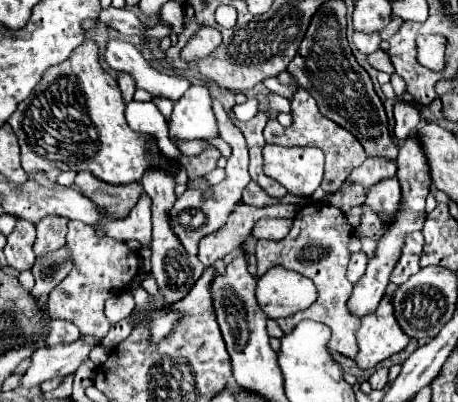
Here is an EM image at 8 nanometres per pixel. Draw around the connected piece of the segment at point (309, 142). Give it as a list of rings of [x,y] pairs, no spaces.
[[[297,86],[297,92],[293,96],[291,102],[291,114],[293,114],[293,126],[291,128],[283,128],[279,122],[269,122],[265,126],[265,140],[267,144],[281,144],[281,146],[317,146],[323,150],[325,154],[325,178],[321,182],[321,188],[325,192],[335,192],[339,190],[339,186],[347,180],[349,172],[357,166],[363,164],[363,160],[367,158],[365,150],[361,148],[359,140],[353,138],[351,132],[347,132],[345,128],[341,128],[339,124],[335,124],[333,120],[321,116],[313,96],[309,96],[309,92],[301,86]]]

